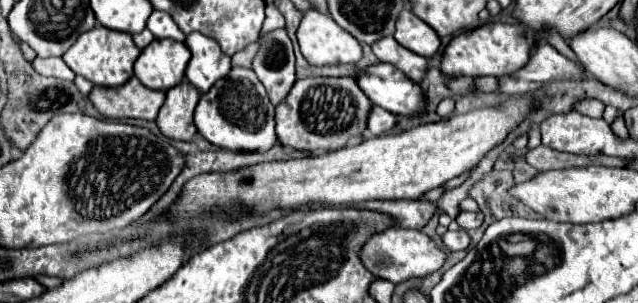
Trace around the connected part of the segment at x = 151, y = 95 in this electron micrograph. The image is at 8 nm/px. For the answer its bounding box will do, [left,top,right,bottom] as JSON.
[89,76,165,120]

